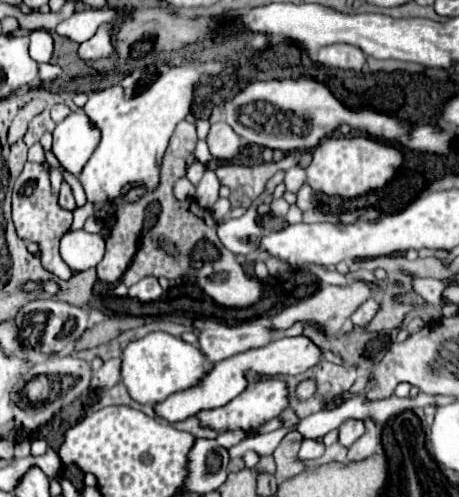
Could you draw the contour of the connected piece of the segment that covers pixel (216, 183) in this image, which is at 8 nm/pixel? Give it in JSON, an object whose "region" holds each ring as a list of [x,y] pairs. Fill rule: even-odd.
{"region":[[[206,168],[206,172],[204,172],[200,184],[196,186],[194,200],[196,200],[202,208],[210,210],[210,208],[214,206],[214,202],[218,200],[218,190],[220,190],[220,180],[216,178],[216,174],[214,174],[210,168]]]}

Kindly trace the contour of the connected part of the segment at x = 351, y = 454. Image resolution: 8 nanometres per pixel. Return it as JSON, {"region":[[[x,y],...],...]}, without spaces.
{"region":[[[366,420],[366,432],[348,448],[348,460],[364,460],[374,454],[378,444],[378,432],[376,424],[372,420]]]}

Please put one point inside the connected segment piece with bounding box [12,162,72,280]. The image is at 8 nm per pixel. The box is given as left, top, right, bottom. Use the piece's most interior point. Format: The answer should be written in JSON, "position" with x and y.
{"position":[37,215]}

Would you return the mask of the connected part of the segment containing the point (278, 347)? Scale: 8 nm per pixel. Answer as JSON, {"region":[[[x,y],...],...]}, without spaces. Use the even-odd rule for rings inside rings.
{"region":[[[304,334],[294,336],[294,338],[282,336],[282,338],[278,338],[278,340],[262,346],[262,348],[252,348],[252,350],[240,352],[236,356],[230,356],[230,358],[218,362],[214,366],[214,370],[198,386],[168,396],[164,402],[156,404],[154,410],[166,422],[178,422],[178,420],[184,420],[188,416],[194,416],[200,408],[218,408],[218,406],[224,406],[228,400],[236,398],[246,388],[248,374],[266,374],[266,376],[302,374],[308,368],[316,366],[320,360],[322,360],[320,348],[310,338],[306,338]]]}

